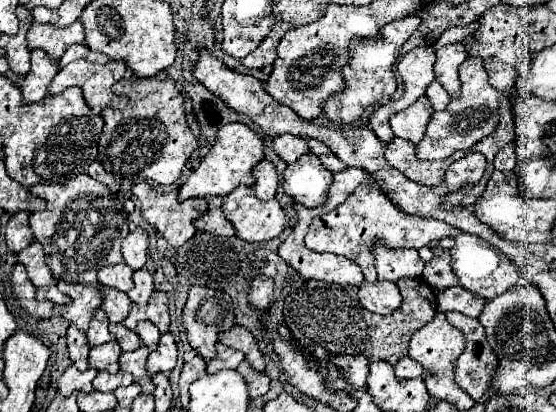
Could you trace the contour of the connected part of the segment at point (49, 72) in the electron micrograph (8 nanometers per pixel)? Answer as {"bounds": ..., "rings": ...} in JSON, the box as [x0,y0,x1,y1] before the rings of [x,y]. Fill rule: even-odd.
{"bounds":[20,50,58,104],"rings":[[[32,50],[32,68],[20,86],[24,104],[40,102],[46,96],[46,88],[58,70],[58,62],[52,62],[44,50]]]}

